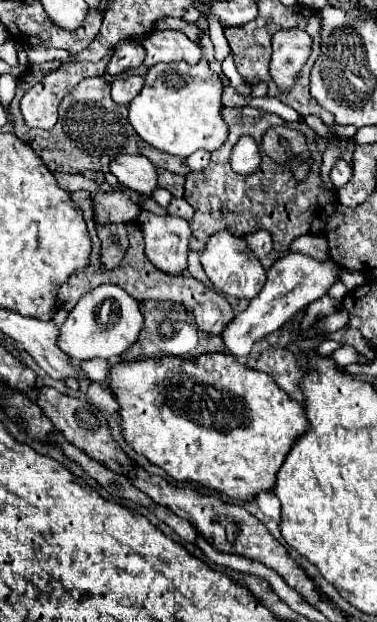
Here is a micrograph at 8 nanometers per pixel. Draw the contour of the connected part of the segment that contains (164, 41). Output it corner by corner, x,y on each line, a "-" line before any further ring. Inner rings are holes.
150,30
140,42
146,50
144,66
152,68
158,62
178,62
186,60
196,64
202,58
202,50
186,34
176,30

